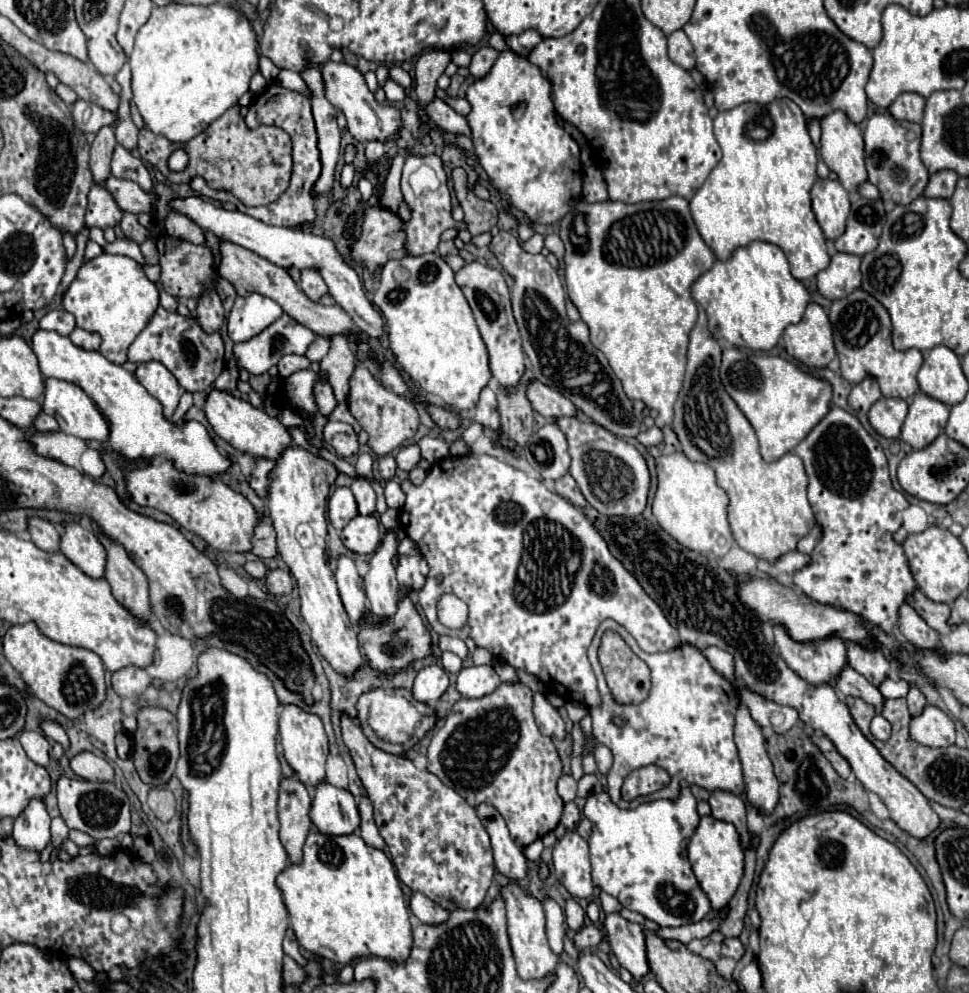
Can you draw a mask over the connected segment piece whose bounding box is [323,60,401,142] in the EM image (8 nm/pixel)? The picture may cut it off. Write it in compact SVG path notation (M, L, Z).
M325 62L323 64L323 80L325 80L325 94L327 100L339 108L345 118L347 118L347 128L351 132L351 136L359 142L371 142L371 140L379 140L379 142L387 142L387 140L395 140L399 138L399 130L401 130L401 114L397 108L391 106L381 106L373 92L367 88L363 74L345 64L345 62Z

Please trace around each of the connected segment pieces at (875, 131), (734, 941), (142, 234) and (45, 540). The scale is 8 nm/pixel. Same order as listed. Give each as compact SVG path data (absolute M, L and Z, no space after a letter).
M875 114L869 118L865 130L865 164L869 172L869 182L881 190L883 200L907 206L919 198L929 182L929 174L919 158L921 126L913 122L895 120L891 114Z
M725 938L721 944L721 954L727 958L733 958L733 960L741 960L745 954L745 948L739 942L739 938Z
M129 212L123 214L121 230L123 230L123 234L125 234L129 240L133 240L133 242L137 242L137 244L141 244L141 242L149 236L149 230L143 228L143 226L137 222L137 216L135 216L135 214L129 214Z
M31 516L27 518L27 526L31 532L31 540L35 542L37 548L49 550L49 552L59 550L59 530L51 522L39 516Z

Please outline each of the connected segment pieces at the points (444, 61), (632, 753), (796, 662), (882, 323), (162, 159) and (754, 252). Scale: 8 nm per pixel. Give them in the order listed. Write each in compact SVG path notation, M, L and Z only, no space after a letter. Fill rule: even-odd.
M431 50L431 52L425 52L415 64L415 84L417 84L415 94L417 94L419 114L423 120L427 120L423 106L433 100L435 82L445 72L449 62L451 62L451 54L447 50Z
M605 620L599 626L597 636L595 636L595 640L593 640L591 648L589 648L589 660L591 660L591 666L595 670L595 676L597 676L597 682L599 682L599 692L601 692L601 706L591 710L591 716L593 716L593 738L595 738L595 742L607 746L613 752L613 766L611 766L611 770L607 774L607 782L609 782L609 796L621 808L629 808L631 810L633 806L639 806L641 802L651 802L653 798L677 798L681 780L685 780L689 786L695 784L695 786L701 786L701 788L705 788L709 792L713 792L713 790L729 790L731 794L737 794L737 796L741 796L745 792L745 782L743 782L743 774L741 774L741 762L739 762L739 756L737 756L735 742L733 742L733 718L735 718L735 712L737 712L737 706L739 706L737 688L727 678L717 674L709 666L709 660L703 656L703 652L697 650L695 646L681 644L673 652L661 652L661 654L643 652L637 646L635 638L621 624L617 624L615 620ZM605 630L615 630L617 634L621 634L621 638L627 642L627 646L631 646L631 650L641 660L647 662L647 666L651 670L653 688L651 688L651 694L649 694L649 698L645 702L631 704L631 706L621 706L621 704L613 702L611 692L609 692L609 688L605 684L605 676L601 672L601 664L597 660L597 650L601 646L601 636L603 636ZM615 718L621 718L623 726L617 726ZM641 764L655 764L655 766L665 768L667 774L671 776L671 782L669 782L669 786L665 786L659 792L653 792L649 796L641 796L641 798L637 798L633 802L625 802L621 798L621 784L627 778L627 774L631 770L641 768Z
M775 626L775 646L787 666L813 686L833 684L847 662L847 646L839 638L801 644L787 636L781 626Z
M857 288L853 294L849 294L841 300L835 300L831 304L829 320L833 326L835 350L841 360L841 372L847 382L857 384L857 382L865 380L867 376L871 376L877 380L881 394L885 398L907 400L919 392L915 376L921 368L923 356L919 350L899 352L893 348L893 344L891 344L891 328L893 328L891 318L881 302L877 302L865 290Z
M233 106L229 108L221 118L217 118L205 132L201 132L199 136L195 136L193 140L189 140L187 144L175 144L175 142L169 142L167 138L163 136L157 136L153 134L151 130L143 128L139 130L139 154L143 160L151 162L167 180L175 182L175 184L185 184L189 182L193 176L203 176L205 182L213 188L213 190L229 190L231 194L235 194L245 206L265 206L265 204L271 204L275 202L289 186L289 178L291 178L291 170L293 170L293 146L291 146L291 138L289 134L285 134L285 130L281 128L255 128L255 130L249 130L245 126L245 120L239 116L239 106ZM177 148L183 148L187 154L189 154L189 164L185 170L181 172L173 172L169 170L167 166L167 160L169 156L177 150Z
M753 242L747 248L737 248L727 262L715 260L713 268L707 270L691 288L693 300L701 304L709 316L709 332L715 340L725 340L735 348L749 350L773 350L785 330L793 322L801 322L801 314L805 314L805 306L811 302L807 288L795 280L789 272L789 262L783 250L769 242Z

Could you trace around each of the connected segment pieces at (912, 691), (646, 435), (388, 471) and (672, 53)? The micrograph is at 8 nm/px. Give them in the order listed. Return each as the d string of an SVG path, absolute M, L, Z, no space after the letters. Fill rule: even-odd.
M909 688L909 694L907 694L907 706L909 706L909 712L911 712L913 718L915 718L917 714L921 714L921 710L927 706L925 696L919 692L919 688Z
M653 426L653 428L649 428L647 432L641 432L641 434L637 436L637 440L639 440L643 446L657 446L657 444L663 440L663 432L661 432L661 428Z
M391 454L379 458L379 472L385 480L391 480L395 476L395 470L397 470L397 466L395 466L395 458Z
M677 30L673 34L667 36L669 40L669 58L685 68L685 70L693 70L695 68L695 54L693 54L693 46L687 38L687 34L683 30Z

